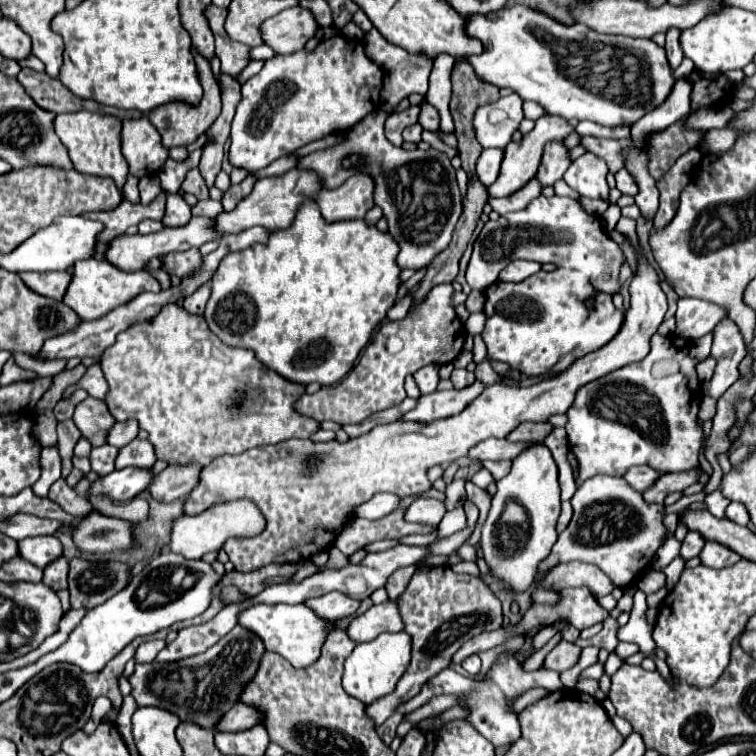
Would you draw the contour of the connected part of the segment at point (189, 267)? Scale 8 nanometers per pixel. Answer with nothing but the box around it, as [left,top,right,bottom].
[163,248,201,276]

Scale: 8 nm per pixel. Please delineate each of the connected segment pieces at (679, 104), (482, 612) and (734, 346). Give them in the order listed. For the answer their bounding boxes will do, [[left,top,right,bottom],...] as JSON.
[[631,80,691,140],[365,566,503,726],[705,320,745,398]]

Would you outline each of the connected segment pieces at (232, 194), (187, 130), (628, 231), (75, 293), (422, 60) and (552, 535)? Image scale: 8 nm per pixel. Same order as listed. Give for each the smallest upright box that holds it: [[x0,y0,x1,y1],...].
[[221,174,257,212],[149,48,221,148],[615,218,637,246],[63,260,161,320],[365,28,433,112],[481,444,561,596]]

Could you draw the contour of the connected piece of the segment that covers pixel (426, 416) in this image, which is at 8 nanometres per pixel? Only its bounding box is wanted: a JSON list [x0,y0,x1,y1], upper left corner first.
[401,382,485,422]

